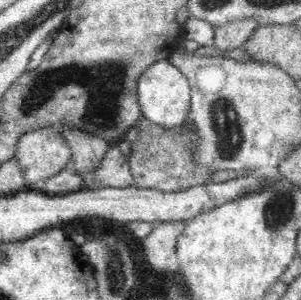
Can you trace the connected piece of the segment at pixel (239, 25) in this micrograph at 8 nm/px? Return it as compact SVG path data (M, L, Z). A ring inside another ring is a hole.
M247 17L241 21L231 21L227 25L215 27L214 45L219 51L233 51L237 47L243 47L258 25L254 17Z

